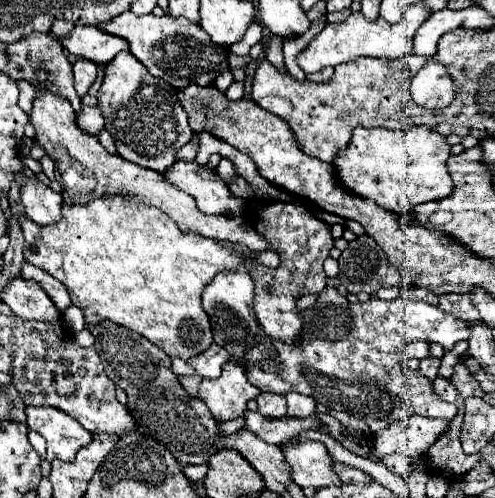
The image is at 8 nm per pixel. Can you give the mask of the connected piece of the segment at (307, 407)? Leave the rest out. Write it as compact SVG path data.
M291 392L291 394L285 394L285 400L287 400L287 416L307 418L315 412L315 398L311 396Z

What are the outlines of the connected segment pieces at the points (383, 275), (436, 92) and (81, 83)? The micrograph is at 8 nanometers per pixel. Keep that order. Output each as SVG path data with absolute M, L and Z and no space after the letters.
M367 234L347 242L347 248L339 258L337 278L349 294L375 294L379 288L405 282L399 268L387 260L381 246L377 246L377 242Z
M433 56L427 58L429 62L417 72L411 84L413 100L423 106L425 110L439 112L445 106L449 106L455 98L455 82L447 74L445 64L435 62Z
M77 60L73 64L73 72L75 72L75 90L77 90L77 94L85 96L87 90L91 88L91 84L95 82L97 64L89 62L89 60Z

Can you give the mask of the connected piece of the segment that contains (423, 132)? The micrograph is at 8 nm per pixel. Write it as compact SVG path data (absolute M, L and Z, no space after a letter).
M357 126L353 140L333 166L347 190L371 198L391 212L407 214L417 204L441 200L453 192L453 180L447 170L449 148L447 138L429 126L413 126L409 130Z

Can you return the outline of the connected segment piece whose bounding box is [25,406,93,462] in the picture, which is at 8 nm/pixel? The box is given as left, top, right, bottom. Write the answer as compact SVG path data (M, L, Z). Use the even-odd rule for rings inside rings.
M27 406L27 426L47 440L47 462L73 462L77 450L93 440L79 422L51 406Z

